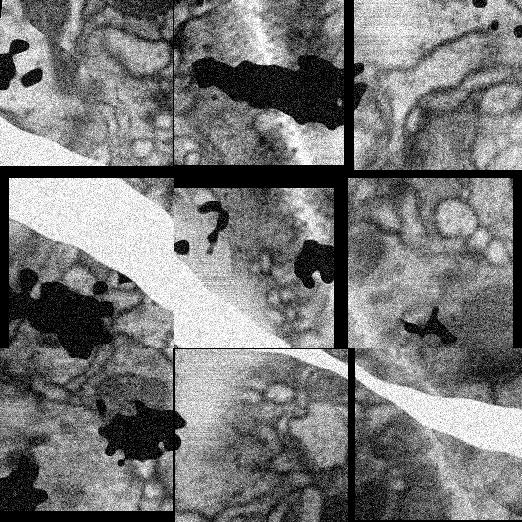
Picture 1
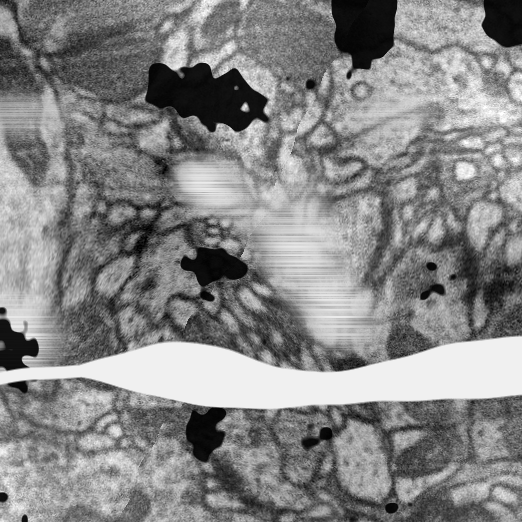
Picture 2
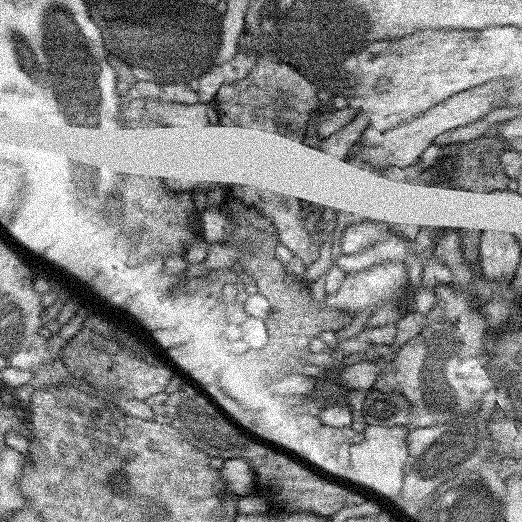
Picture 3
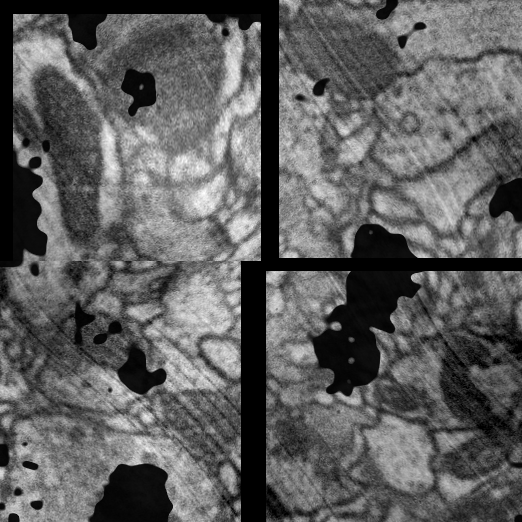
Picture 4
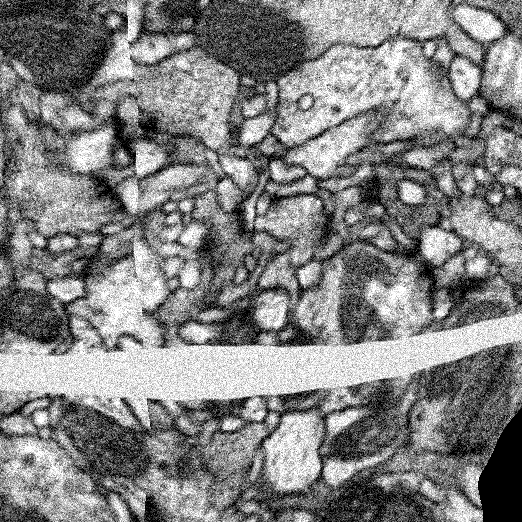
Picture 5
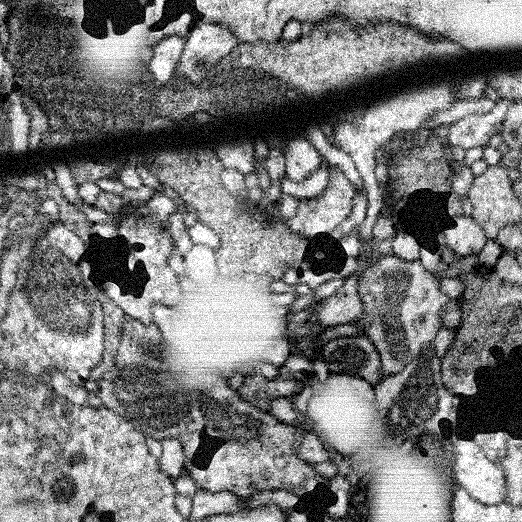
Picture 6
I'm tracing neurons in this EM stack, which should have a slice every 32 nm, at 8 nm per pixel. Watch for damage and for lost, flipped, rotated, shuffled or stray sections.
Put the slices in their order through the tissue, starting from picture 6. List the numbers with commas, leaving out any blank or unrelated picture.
6, 1, 3, 4, 5, 2

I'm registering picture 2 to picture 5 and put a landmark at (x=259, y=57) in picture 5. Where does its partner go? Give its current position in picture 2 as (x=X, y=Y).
(x=299, y=60)

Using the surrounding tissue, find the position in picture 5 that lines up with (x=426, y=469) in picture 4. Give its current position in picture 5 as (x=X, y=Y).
(x=315, y=457)

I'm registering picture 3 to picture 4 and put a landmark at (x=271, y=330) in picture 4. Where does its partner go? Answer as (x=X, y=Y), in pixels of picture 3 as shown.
(x=250, y=363)

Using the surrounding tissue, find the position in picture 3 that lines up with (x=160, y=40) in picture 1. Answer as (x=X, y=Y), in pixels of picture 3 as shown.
(x=196, y=103)

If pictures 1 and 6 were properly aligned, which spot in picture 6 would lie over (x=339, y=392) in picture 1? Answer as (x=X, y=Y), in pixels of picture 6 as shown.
(x=354, y=364)

